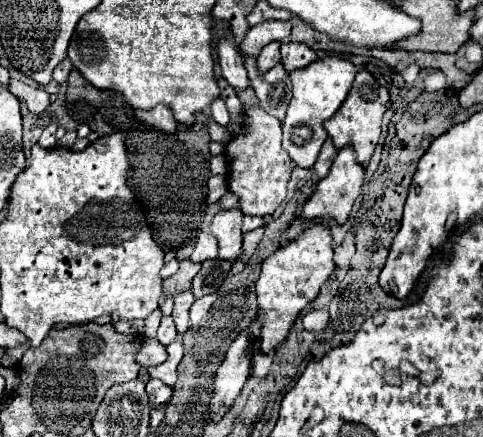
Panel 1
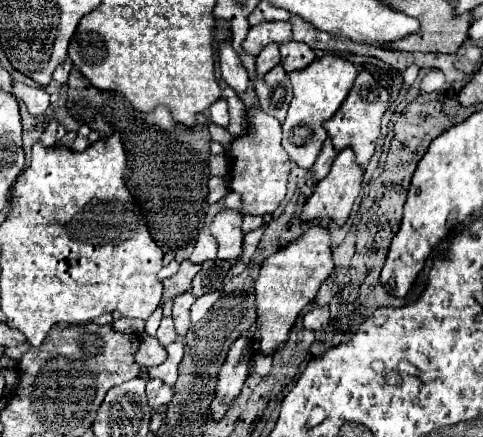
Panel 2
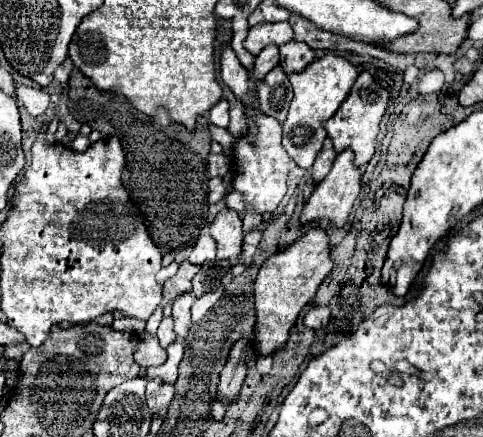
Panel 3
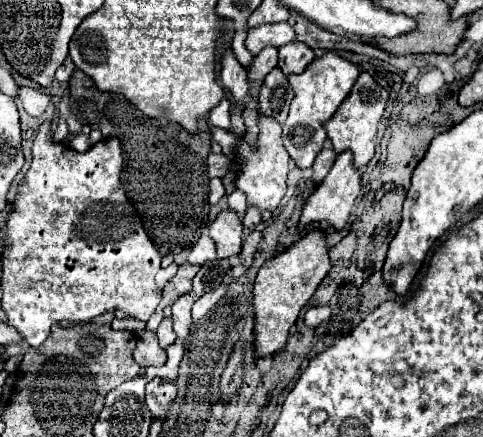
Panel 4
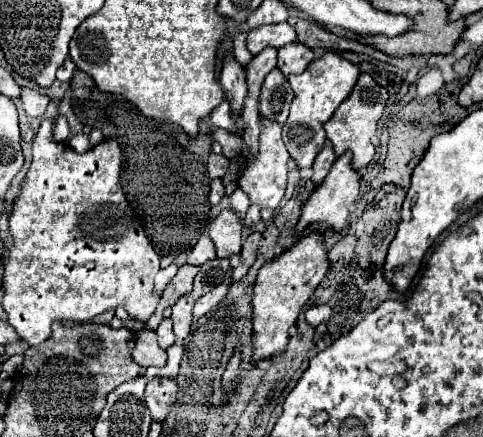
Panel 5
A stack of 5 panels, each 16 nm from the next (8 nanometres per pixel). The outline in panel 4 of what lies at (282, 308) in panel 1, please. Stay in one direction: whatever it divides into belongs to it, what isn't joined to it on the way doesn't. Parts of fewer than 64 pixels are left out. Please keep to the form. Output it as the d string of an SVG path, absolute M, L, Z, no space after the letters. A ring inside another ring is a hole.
M312 230L286 252L268 260L254 282L254 360L282 352L288 344L288 330L294 326L302 306L312 298L322 278L330 272L332 262L326 250L326 236Z

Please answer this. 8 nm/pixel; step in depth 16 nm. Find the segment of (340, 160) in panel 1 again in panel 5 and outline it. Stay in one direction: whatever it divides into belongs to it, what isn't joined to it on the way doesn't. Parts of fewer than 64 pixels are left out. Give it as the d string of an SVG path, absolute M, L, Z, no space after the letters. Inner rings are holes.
M342 154L330 174L326 176L326 180L312 192L312 196L308 198L308 202L304 204L302 208L302 216L298 220L298 224L294 226L294 236L300 236L308 226L312 224L326 224L328 228L332 228L334 232L342 232L346 228L346 222L348 222L348 214L350 214L350 208L352 204L356 202L360 194L360 176L358 172L352 168L352 154Z

